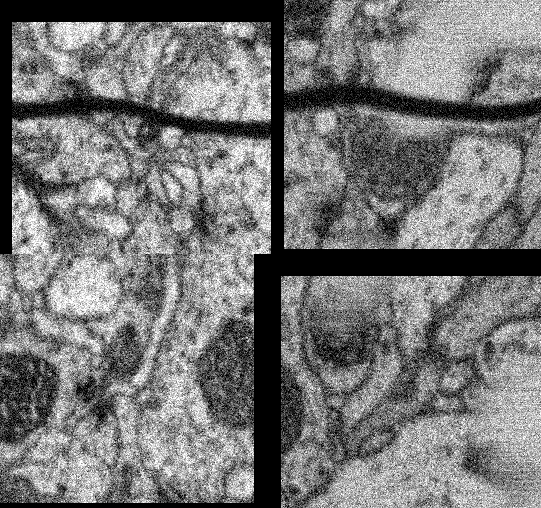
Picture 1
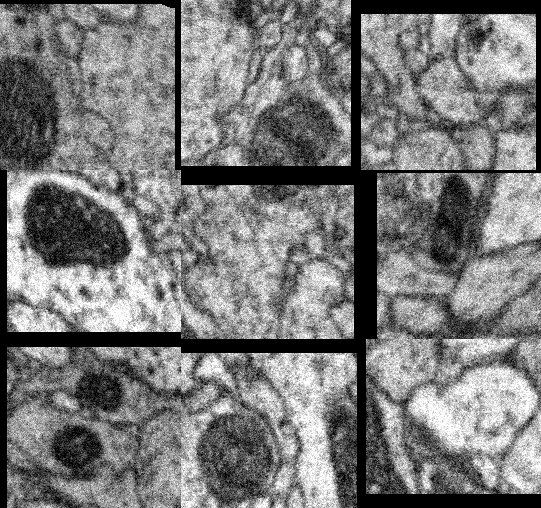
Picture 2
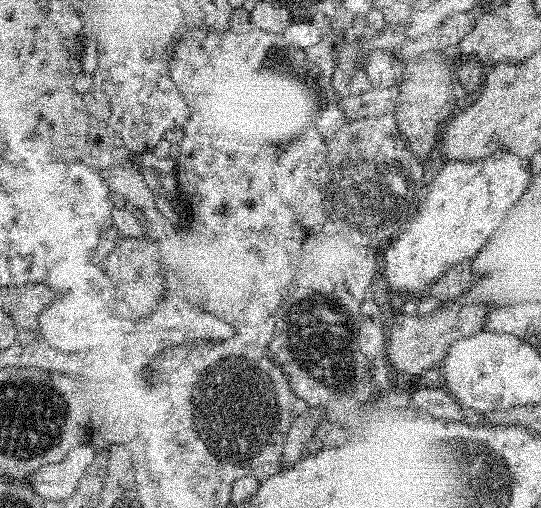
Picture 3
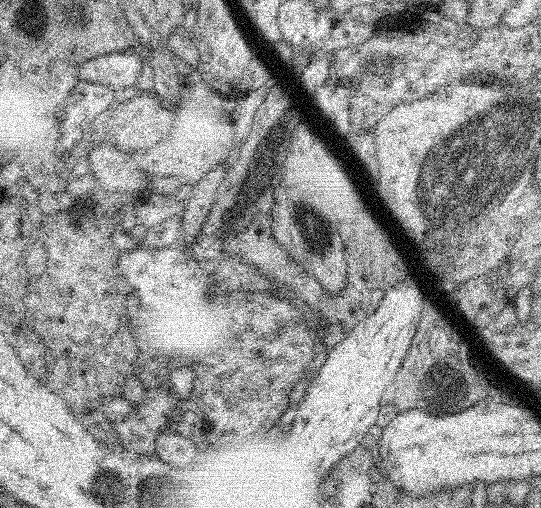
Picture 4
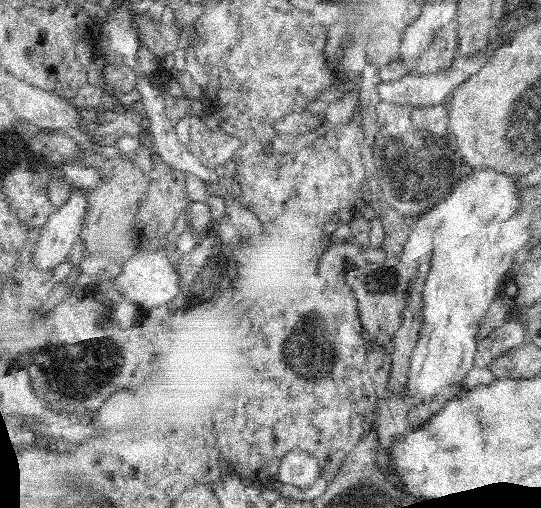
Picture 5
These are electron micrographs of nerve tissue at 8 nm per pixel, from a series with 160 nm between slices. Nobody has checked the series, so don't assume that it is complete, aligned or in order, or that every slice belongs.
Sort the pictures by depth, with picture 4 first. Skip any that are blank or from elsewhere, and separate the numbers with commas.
4, 5, 1, 3, 2

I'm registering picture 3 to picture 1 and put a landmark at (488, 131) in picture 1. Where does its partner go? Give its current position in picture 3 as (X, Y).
(472, 173)

